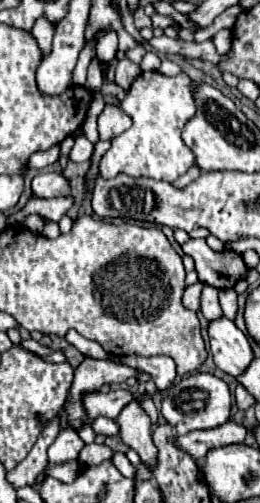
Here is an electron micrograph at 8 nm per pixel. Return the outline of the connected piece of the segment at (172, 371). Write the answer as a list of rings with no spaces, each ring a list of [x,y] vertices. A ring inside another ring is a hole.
[[[128,355],[128,357],[122,357],[122,363],[148,371],[152,375],[158,391],[168,391],[172,387],[172,383],[176,381],[176,364],[168,356],[157,355],[150,359],[140,359],[136,355]]]

